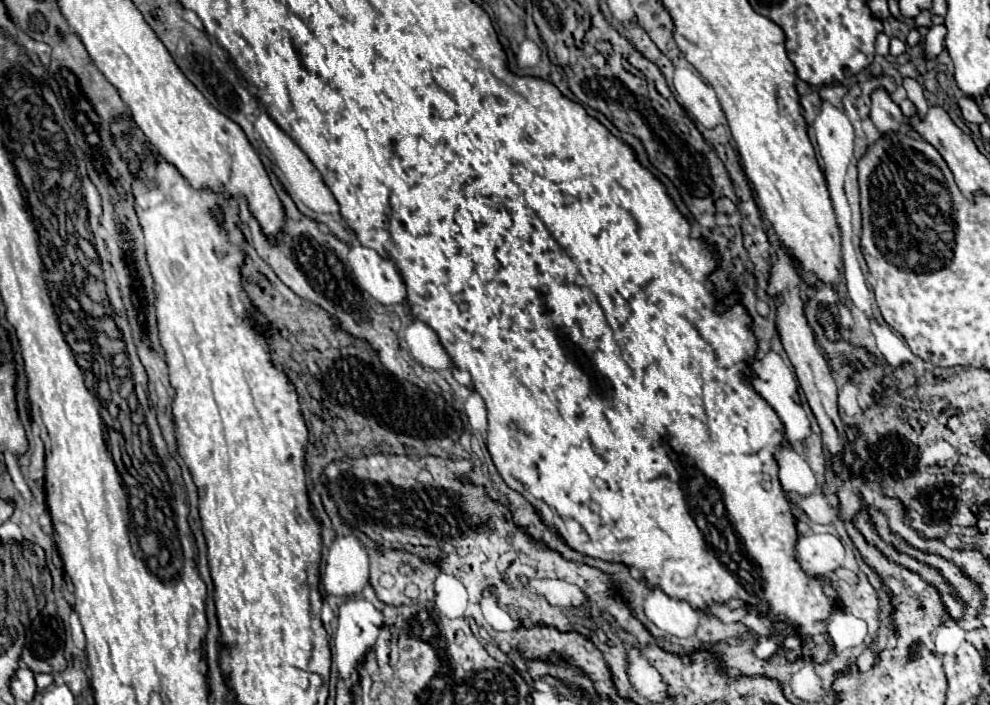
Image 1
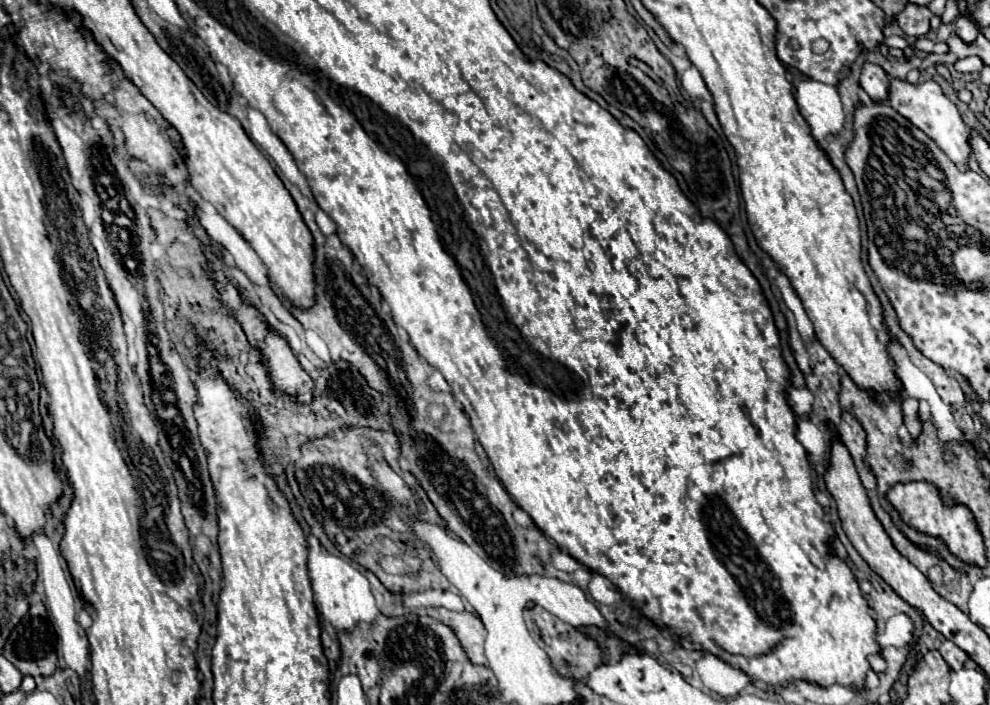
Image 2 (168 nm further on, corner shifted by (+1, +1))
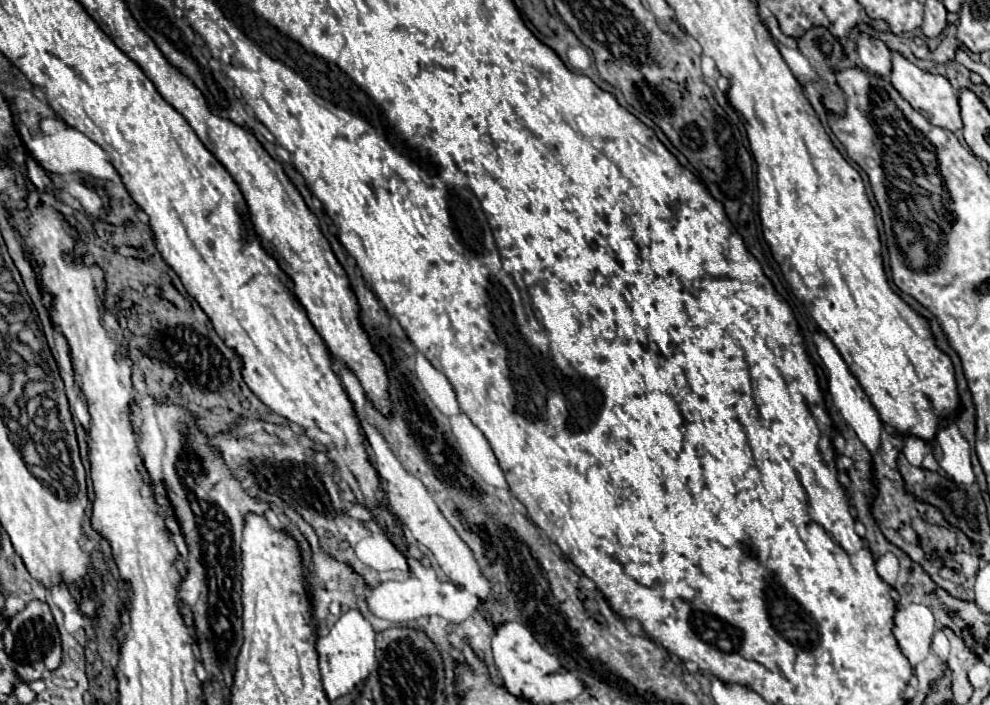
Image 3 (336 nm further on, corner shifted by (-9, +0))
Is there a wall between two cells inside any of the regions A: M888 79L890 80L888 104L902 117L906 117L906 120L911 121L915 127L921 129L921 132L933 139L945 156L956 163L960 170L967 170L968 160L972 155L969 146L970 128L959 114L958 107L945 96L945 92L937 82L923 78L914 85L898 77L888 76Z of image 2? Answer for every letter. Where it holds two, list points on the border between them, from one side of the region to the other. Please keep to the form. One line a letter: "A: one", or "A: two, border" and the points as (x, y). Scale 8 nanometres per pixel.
A: one

